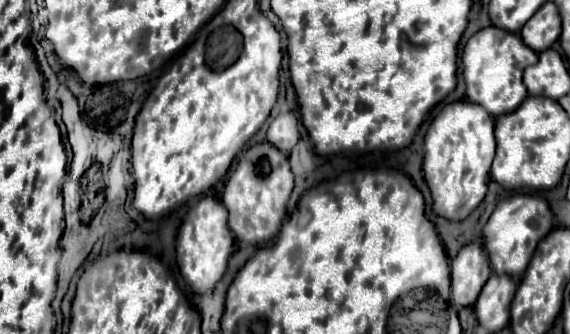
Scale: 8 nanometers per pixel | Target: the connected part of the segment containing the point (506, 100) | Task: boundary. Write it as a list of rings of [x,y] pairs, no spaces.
[[[485,27],[467,41],[461,61],[467,85],[467,99],[471,103],[487,107],[491,115],[499,117],[515,111],[527,97],[527,89],[523,85],[523,71],[529,65],[537,63],[537,53],[523,45],[523,39],[519,39],[519,35],[497,27]]]

